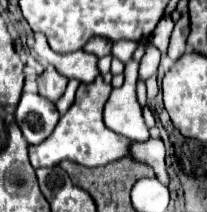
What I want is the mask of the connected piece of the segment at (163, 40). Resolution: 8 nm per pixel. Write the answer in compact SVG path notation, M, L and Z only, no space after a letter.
M164 16L164 18L161 18L160 22L158 22L156 30L152 32L152 44L154 44L162 54L166 52L166 48L169 46L170 34L172 34L173 28L174 21L171 16Z

